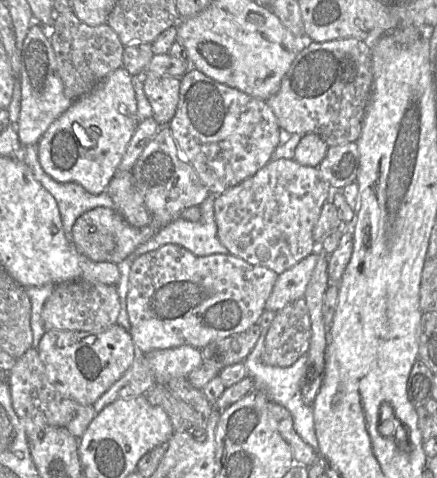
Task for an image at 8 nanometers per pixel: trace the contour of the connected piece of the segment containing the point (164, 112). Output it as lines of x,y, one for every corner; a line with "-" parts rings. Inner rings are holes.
145,73
143,82
144,93
153,110
153,118
160,126
169,125
179,102
180,79

